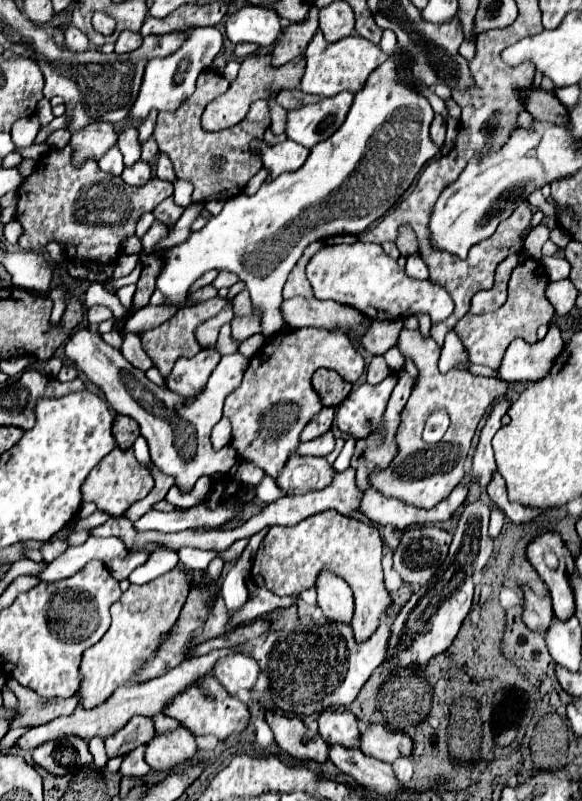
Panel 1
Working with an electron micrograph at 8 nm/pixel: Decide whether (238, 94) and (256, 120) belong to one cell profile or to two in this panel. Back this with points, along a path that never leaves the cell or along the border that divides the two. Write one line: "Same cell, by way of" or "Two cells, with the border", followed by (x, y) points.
Two cells, with the border (216, 131), (231, 128), (240, 123), (249, 114), (254, 102), (258, 100), (267, 100), (268, 102)

